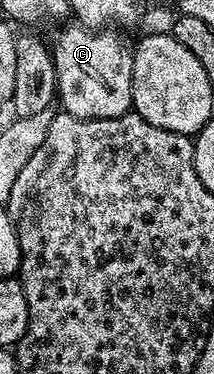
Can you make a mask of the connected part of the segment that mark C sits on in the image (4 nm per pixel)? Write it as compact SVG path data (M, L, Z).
M80 24L72 25L51 42L60 109L76 118L118 118L130 113L133 105L133 50L125 47L116 29L91 30Z

